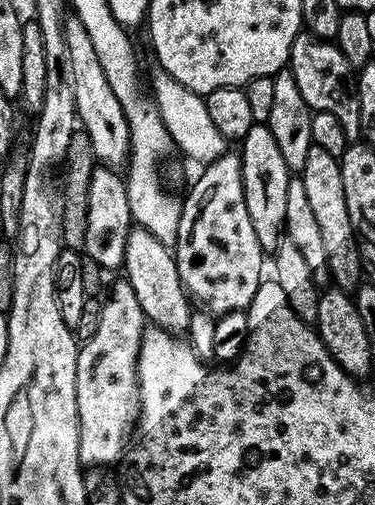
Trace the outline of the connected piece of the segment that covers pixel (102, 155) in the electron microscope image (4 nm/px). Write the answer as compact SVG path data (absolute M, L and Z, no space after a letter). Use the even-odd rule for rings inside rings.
M73 16L67 17L62 24L64 40L68 44L68 57L72 63L72 93L76 95L76 112L81 133L91 141L92 152L101 165L111 168L122 168L130 161L130 133L124 108L116 100L116 92L108 85L108 79L96 57L92 39L84 24ZM120 166L120 167L118 167Z

